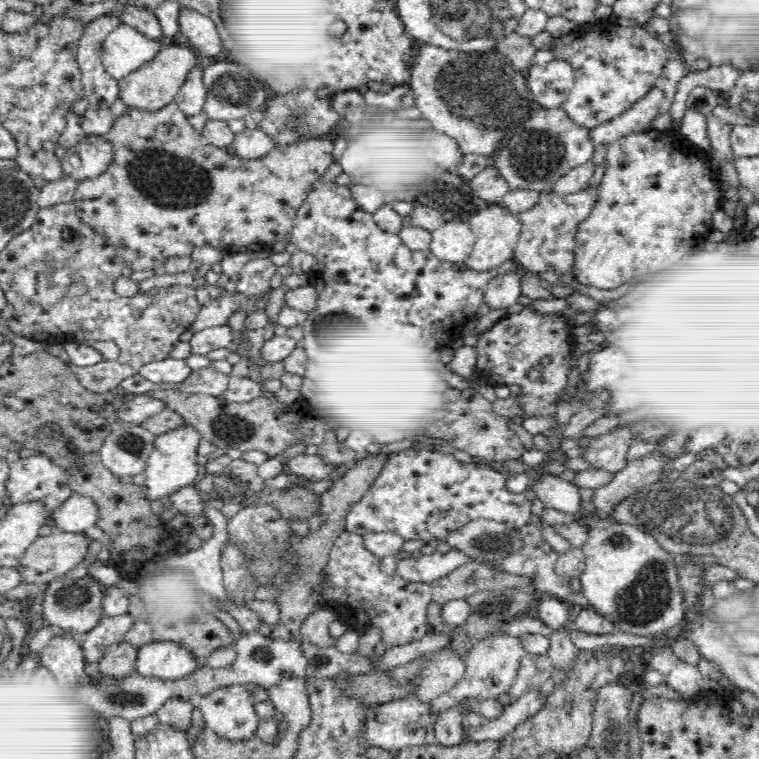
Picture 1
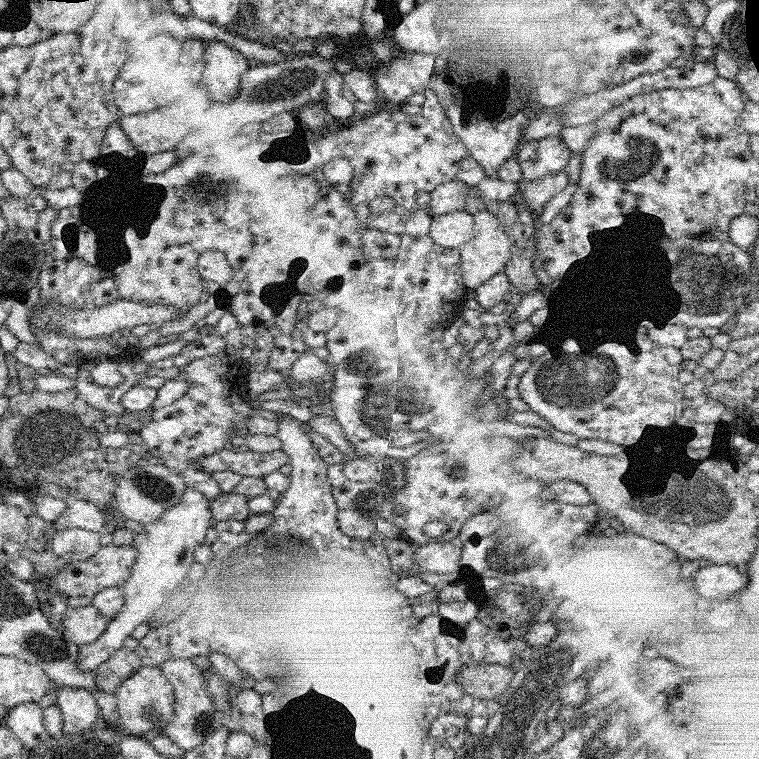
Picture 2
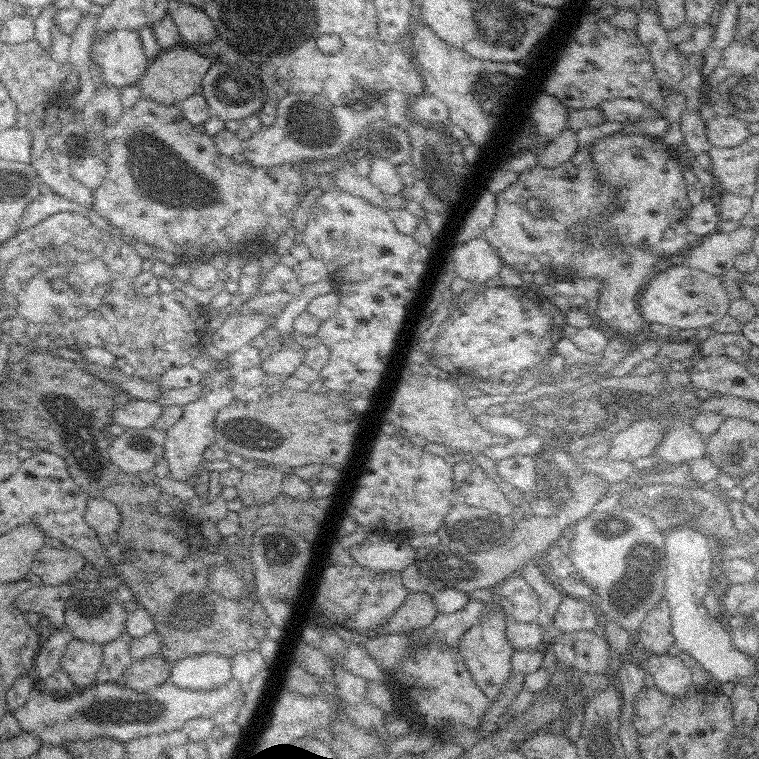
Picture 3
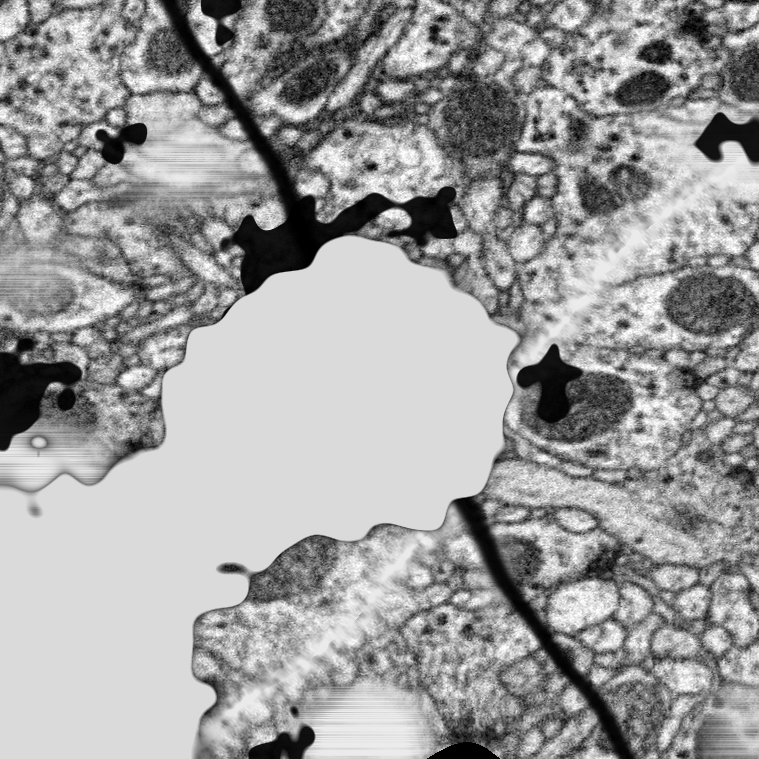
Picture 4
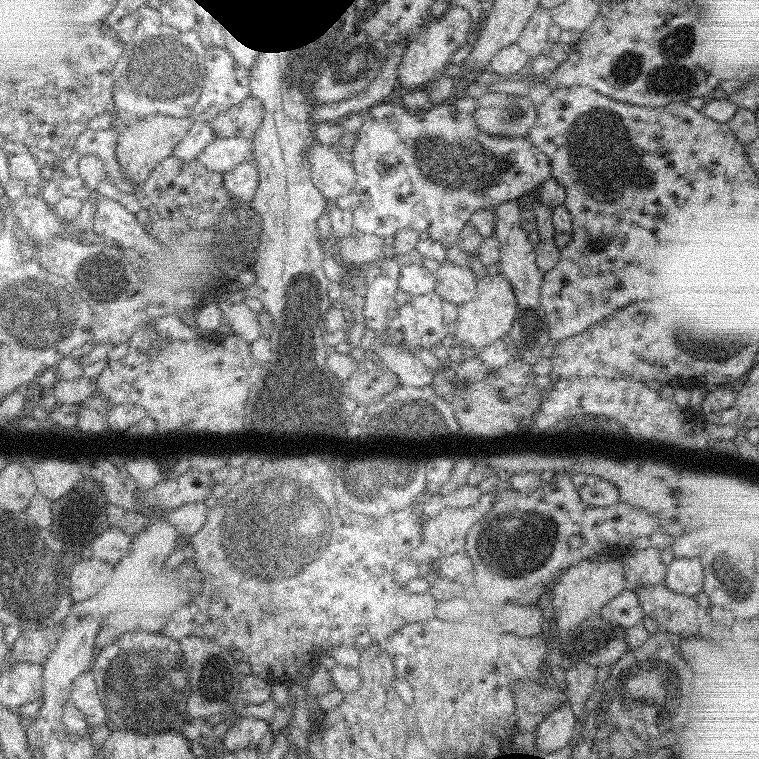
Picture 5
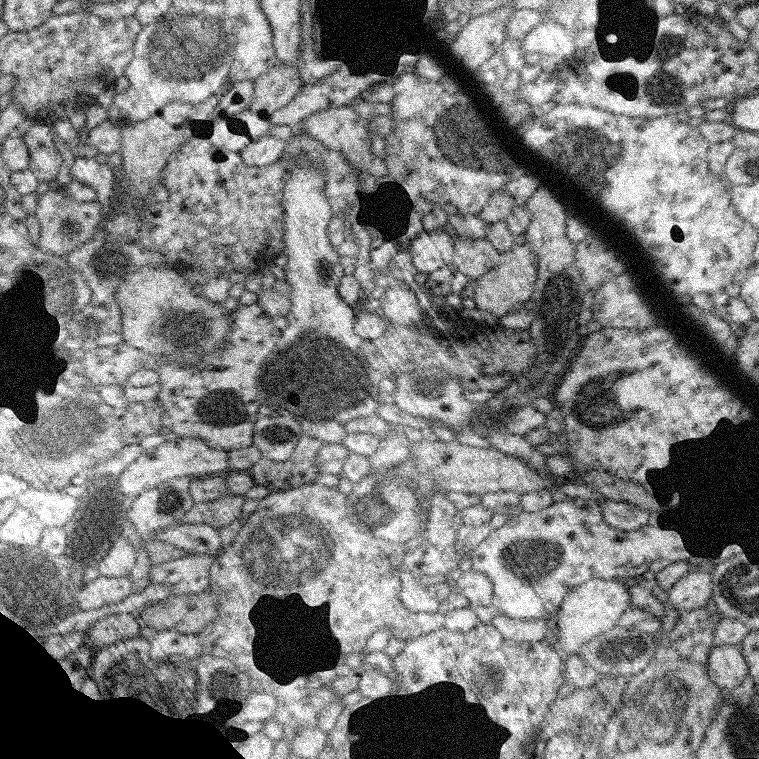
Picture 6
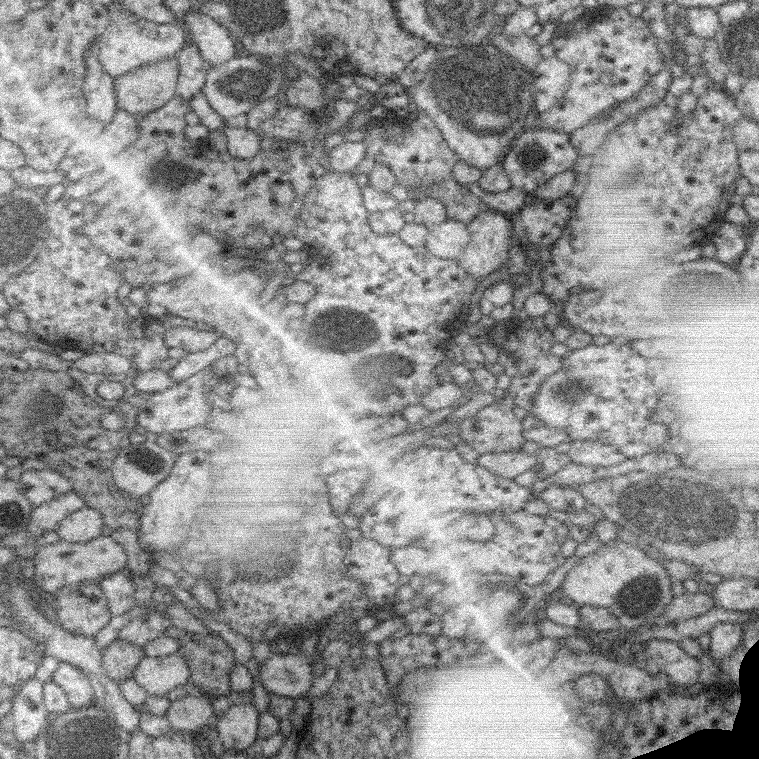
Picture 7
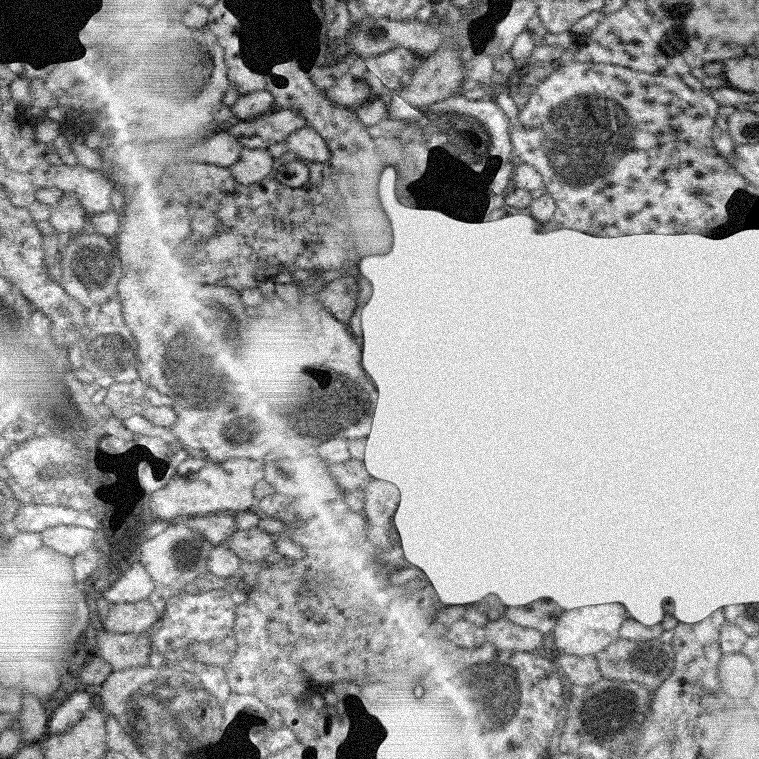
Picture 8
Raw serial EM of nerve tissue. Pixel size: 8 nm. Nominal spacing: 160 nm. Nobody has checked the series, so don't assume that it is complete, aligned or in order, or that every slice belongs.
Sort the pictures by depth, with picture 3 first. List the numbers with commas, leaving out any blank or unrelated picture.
3, 1, 7, 2, 4, 5, 6, 8

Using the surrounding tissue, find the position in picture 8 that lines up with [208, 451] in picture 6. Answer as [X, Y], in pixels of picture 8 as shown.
[222, 482]

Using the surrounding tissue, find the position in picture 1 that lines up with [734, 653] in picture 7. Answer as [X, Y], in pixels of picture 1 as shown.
[740, 661]

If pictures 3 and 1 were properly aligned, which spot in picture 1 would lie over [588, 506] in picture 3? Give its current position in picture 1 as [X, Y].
[600, 512]

